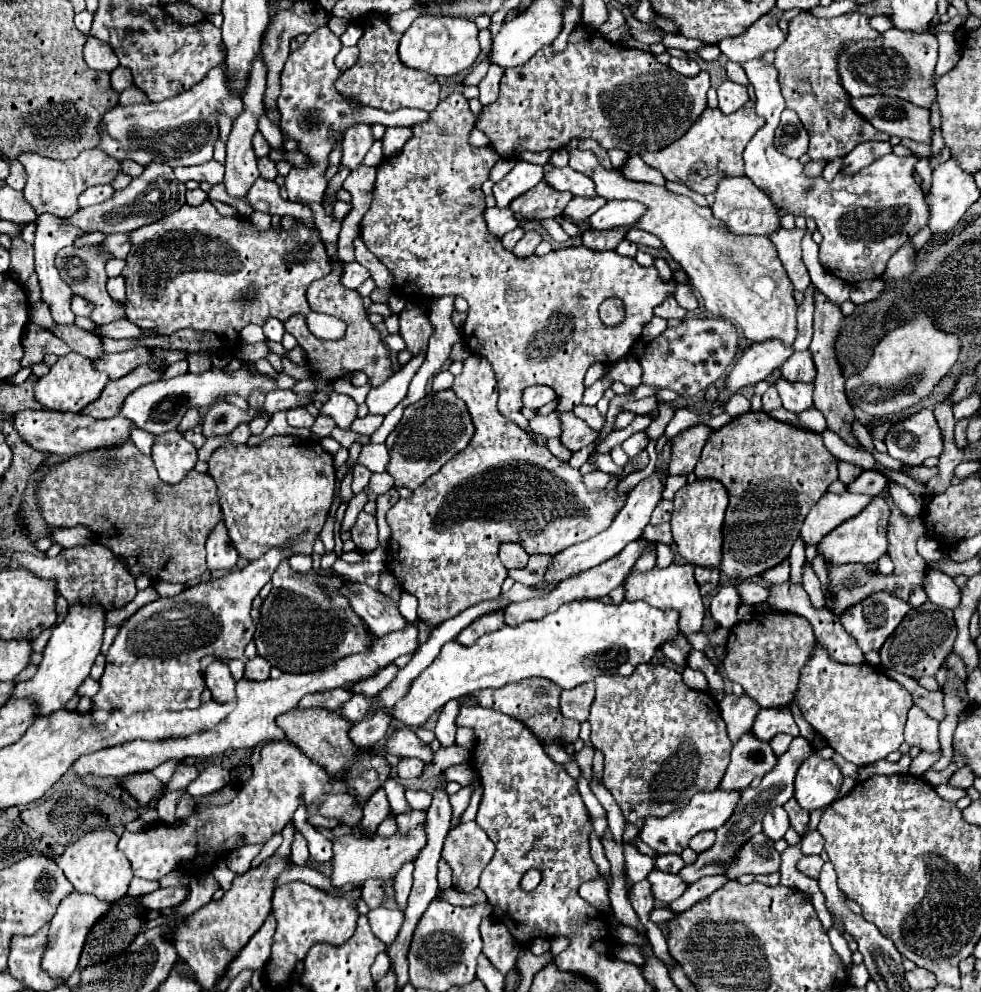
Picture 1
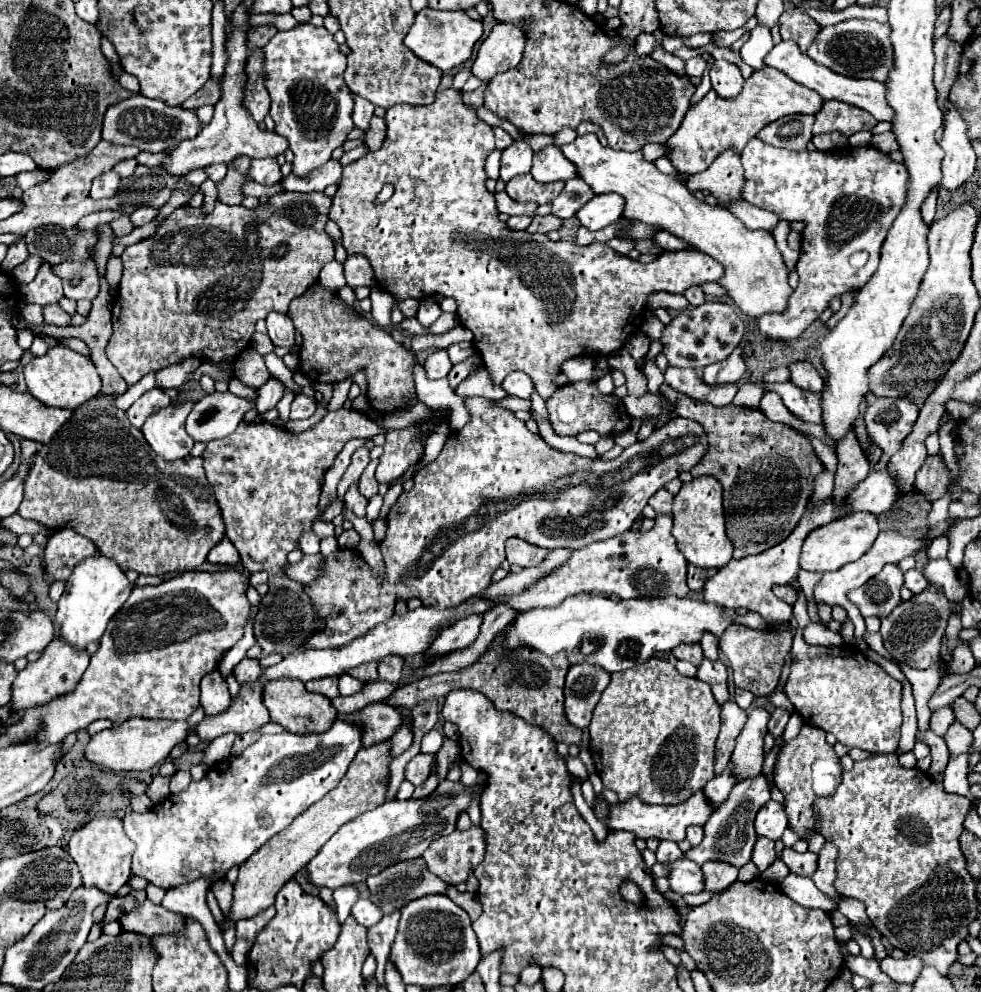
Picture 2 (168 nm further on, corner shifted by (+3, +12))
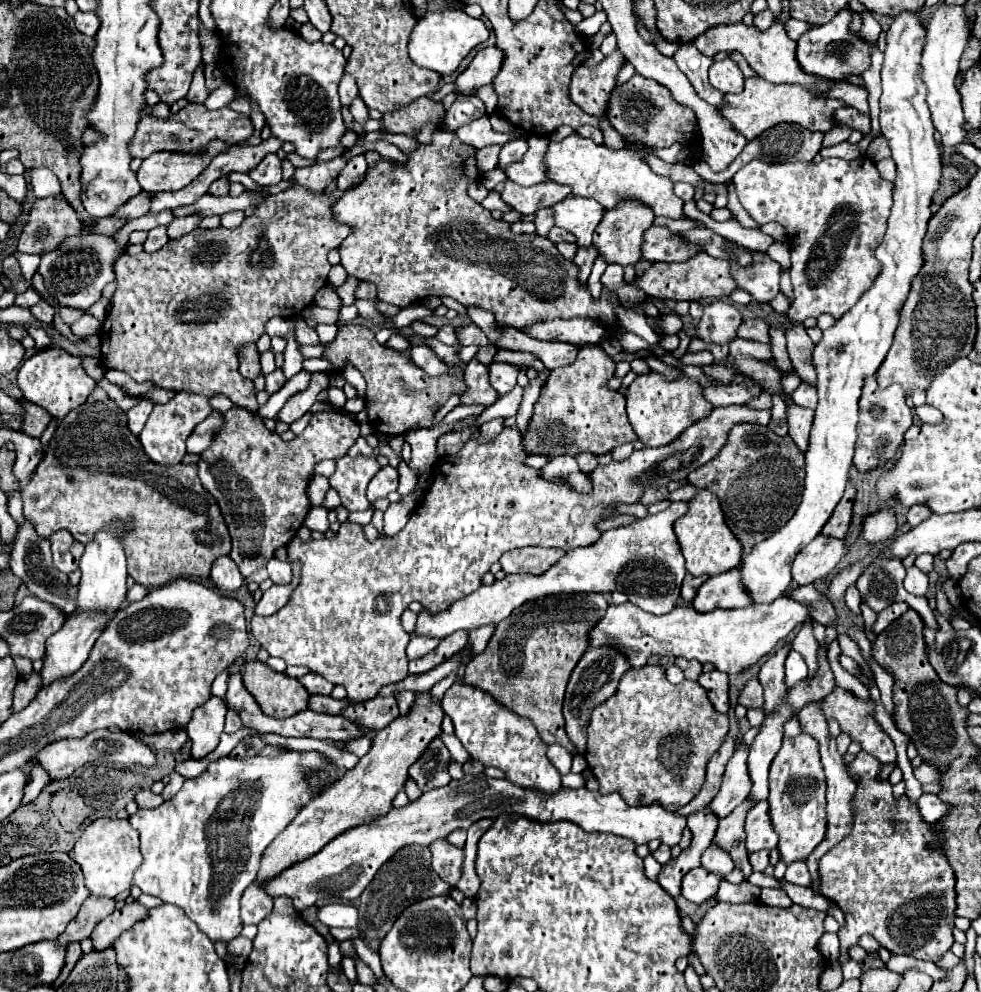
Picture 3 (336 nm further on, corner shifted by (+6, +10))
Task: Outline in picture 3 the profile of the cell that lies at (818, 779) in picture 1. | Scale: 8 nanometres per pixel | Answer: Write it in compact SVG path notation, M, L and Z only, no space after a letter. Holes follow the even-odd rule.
M799 734L797 738L783 738L783 746L771 762L769 772L769 806L771 806L771 820L779 834L779 850L781 858L791 864L793 860L805 860L815 846L821 842L825 834L825 774L819 760L819 742L809 734Z

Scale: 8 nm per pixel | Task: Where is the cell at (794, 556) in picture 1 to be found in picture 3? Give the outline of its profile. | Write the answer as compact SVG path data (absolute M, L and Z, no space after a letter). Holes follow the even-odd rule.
M835 686L833 692L829 696L825 696L819 704L823 708L823 716L825 718L835 718L839 722L839 726L841 726L841 732L849 734L851 740L861 746L861 750L873 754L881 764L895 762L895 756L897 756L895 754L895 744L889 738L889 734L875 720L875 700L873 698L863 700L863 698L855 696L851 690L845 690L845 688Z

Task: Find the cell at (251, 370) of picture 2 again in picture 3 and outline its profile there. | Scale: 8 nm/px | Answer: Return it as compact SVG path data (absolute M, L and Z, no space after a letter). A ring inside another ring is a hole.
M253 344L243 346L237 356L239 356L239 372L241 372L241 376L245 376L249 380L255 380L257 376L261 376L259 352L257 352L257 348Z

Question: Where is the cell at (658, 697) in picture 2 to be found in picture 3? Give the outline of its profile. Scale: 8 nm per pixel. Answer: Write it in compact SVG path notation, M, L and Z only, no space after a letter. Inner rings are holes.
M645 664L643 668L627 670L619 680L617 692L591 712L585 760L599 782L601 794L619 792L631 806L657 802L665 810L679 810L699 794L705 782L705 766L721 746L721 738L727 730L727 714L719 714L713 708L699 682L683 680L681 684L671 684L663 666Z

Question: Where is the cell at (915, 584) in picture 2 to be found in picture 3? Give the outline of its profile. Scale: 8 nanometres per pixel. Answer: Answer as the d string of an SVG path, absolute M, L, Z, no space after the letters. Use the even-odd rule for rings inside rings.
M911 566L911 568L907 570L905 590L907 590L909 594L925 596L925 592L927 592L927 584L929 584L929 580L927 580L927 574L925 574L925 572L921 572L921 570L915 568L915 566Z

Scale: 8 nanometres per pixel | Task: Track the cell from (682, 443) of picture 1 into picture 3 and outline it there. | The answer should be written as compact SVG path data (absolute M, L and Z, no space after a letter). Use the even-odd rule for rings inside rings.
M725 406L713 408L713 412L681 432L671 444L659 448L641 448L629 458L605 466L597 466L587 478L593 490L581 494L569 484L551 482L541 478L537 468L525 464L529 454L523 448L523 434L517 426L505 426L503 432L493 442L481 442L481 432L475 430L473 436L463 444L455 456L441 456L433 466L433 482L425 490L421 502L417 504L407 526L397 536L385 536L375 542L364 538L362 525L345 522L341 524L337 538L333 540L311 540L301 542L293 538L287 552L291 560L301 560L301 582L293 590L289 602L273 616L253 616L251 632L261 642L261 646L271 654L283 658L287 664L307 666L309 670L321 674L333 684L341 684L347 690L351 702L365 702L377 696L377 690L389 682L399 682L408 676L409 659L406 648L409 642L401 626L401 612L413 602L421 602L423 608L433 610L433 614L447 610L455 600L475 592L481 586L483 574L489 572L491 564L511 550L521 546L553 546L561 550L573 550L577 546L591 546L601 538L597 524L605 520L607 512L617 512L615 504L637 504L645 486L667 486L671 480L683 480L689 472L697 470L719 454L725 444L727 432L739 422L769 424L771 410L751 410L747 406ZM681 456L681 468L673 472L657 472L659 464L665 460Z

